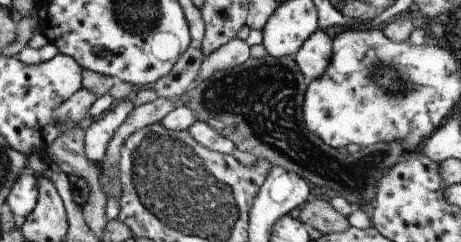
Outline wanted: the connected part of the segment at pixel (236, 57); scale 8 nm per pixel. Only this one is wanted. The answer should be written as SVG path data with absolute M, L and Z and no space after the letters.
M234 38L214 53L204 57L199 74L195 79L196 85L212 77L214 72L227 70L248 61L248 58L250 58L249 48L248 43Z

